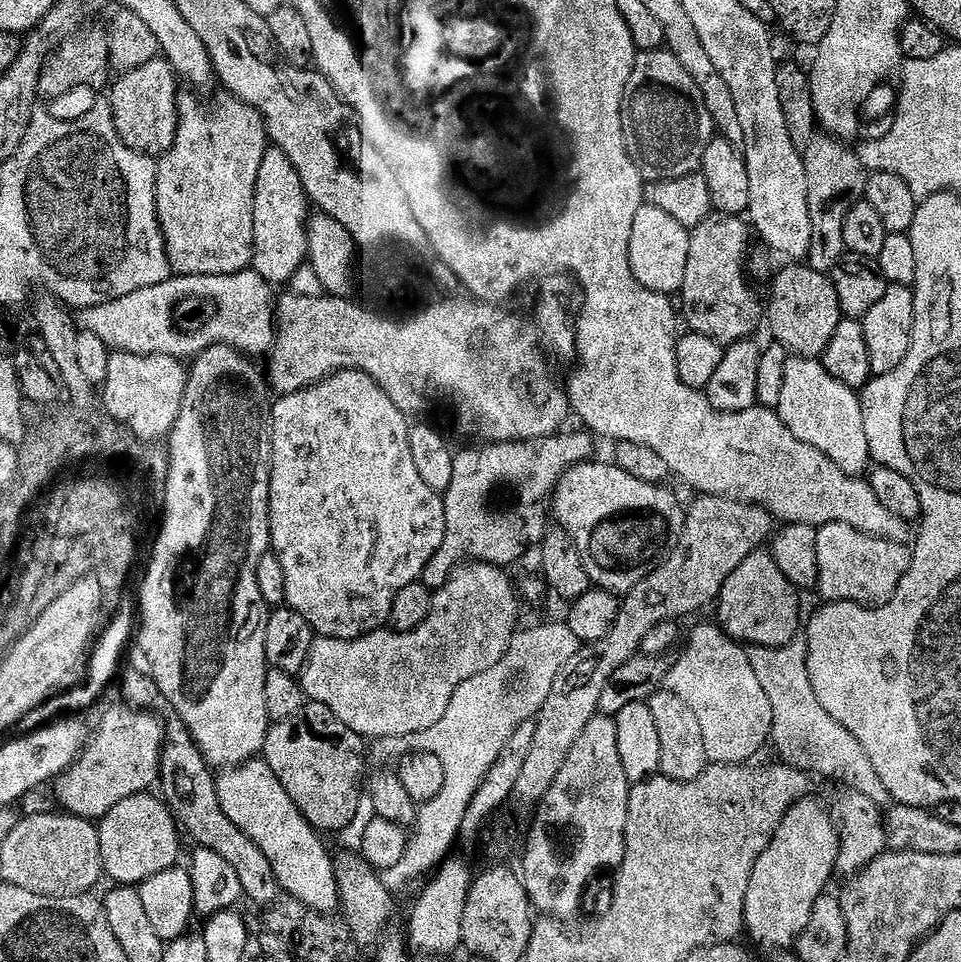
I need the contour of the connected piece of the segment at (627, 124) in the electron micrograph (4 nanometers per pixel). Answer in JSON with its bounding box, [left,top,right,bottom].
[622,50,717,181]

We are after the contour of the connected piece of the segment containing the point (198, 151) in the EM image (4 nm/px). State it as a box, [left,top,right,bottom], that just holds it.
[156,90,270,276]

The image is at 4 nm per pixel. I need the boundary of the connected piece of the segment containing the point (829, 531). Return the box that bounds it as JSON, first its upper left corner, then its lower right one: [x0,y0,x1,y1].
[815,524,911,604]

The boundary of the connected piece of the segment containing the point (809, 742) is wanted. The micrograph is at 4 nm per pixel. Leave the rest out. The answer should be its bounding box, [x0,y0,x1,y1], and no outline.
[747,638,895,810]

